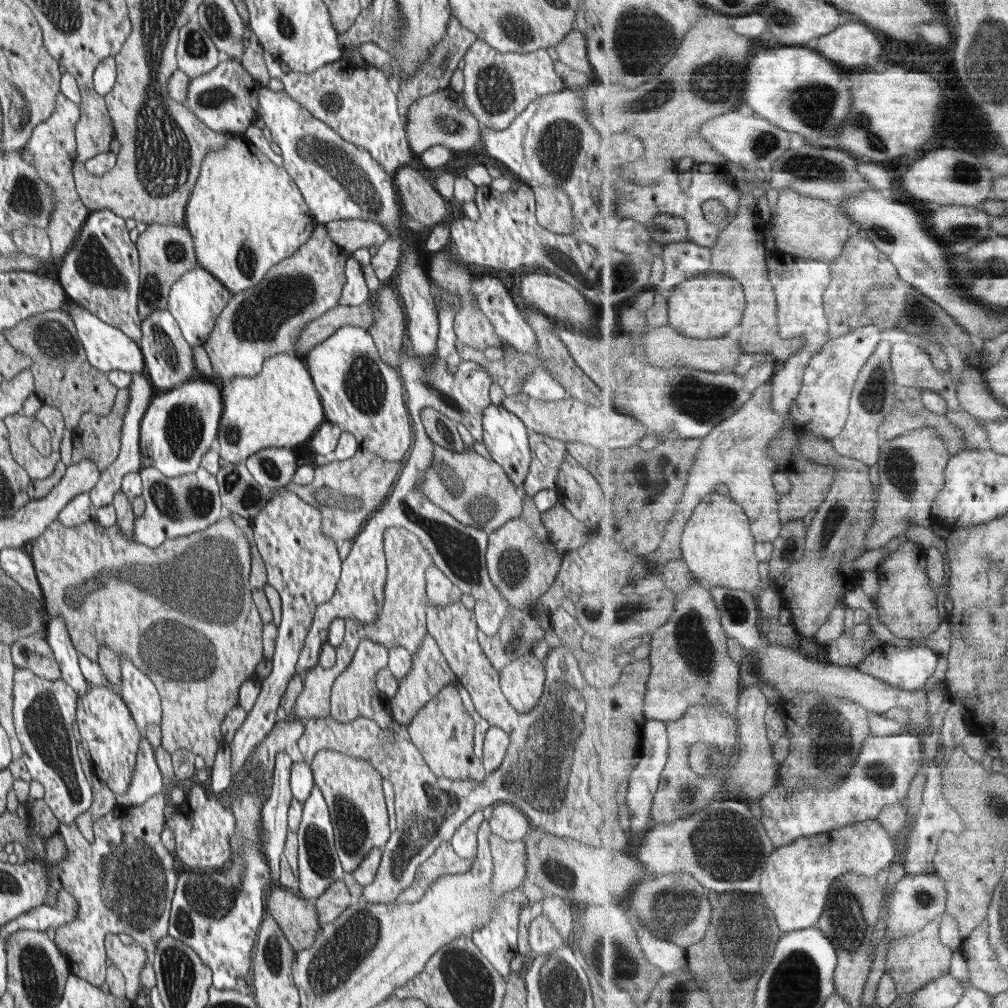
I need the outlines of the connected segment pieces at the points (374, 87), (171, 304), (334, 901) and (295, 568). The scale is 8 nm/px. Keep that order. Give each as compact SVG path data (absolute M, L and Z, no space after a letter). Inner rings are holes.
M264 50L264 64L268 75L279 78L284 84L284 91L299 102L311 115L325 122L343 140L366 149L383 169L393 175L401 167L406 166L414 152L408 144L397 103L397 95L393 84L386 74L376 68L362 69L351 61L342 58L338 62L330 62L310 74L289 71L285 73L280 67L280 60Z
M201 266L185 272L172 286L167 309L179 324L184 340L192 346L202 346L212 333L221 310L230 302L232 294L216 277Z
M341 879L332 883L314 902L319 922L325 925L334 922L354 902L354 899Z
M281 490L274 494L250 521L253 543L257 546L267 568L267 584L273 586L281 596L280 628L272 656L272 671L268 677L258 682L252 710L235 731L233 739L227 742L232 751L232 776L236 776L242 770L253 749L273 729L277 719L276 710L282 695L286 692L288 682L295 675L295 666L316 608L319 604L328 602L335 593L342 564L338 555L339 548L321 530L321 512L291 490Z

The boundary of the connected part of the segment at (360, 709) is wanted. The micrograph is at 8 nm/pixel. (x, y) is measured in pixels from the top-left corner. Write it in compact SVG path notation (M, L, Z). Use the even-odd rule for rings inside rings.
M370 639L360 641L352 662L340 676L336 677L332 685L330 702L331 717L338 722L350 722L355 718L363 717L376 722L382 730L386 730L392 722L391 699L385 698L383 692L376 686L376 675L383 668L387 668L389 651L385 646Z

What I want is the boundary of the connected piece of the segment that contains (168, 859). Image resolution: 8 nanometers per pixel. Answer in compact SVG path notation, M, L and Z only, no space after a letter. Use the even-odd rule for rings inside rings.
M162 793L155 794L138 805L118 803L114 811L104 815L104 818L100 816L100 819L93 824L92 843L84 838L74 823L61 824L59 827L58 832L64 838L68 855L58 865L47 867L46 876L48 876L50 889L48 889L45 904L55 905L58 894L62 890L66 890L68 894L72 894L72 898L77 900L77 918L57 927L54 944L65 958L71 973L90 982L92 986L102 986L107 975L107 954L104 944L106 934L129 934L146 950L150 962L154 958L158 941L168 935L169 911L174 890L177 889L177 872L174 869L172 854L164 848L161 840L164 808L166 804Z

